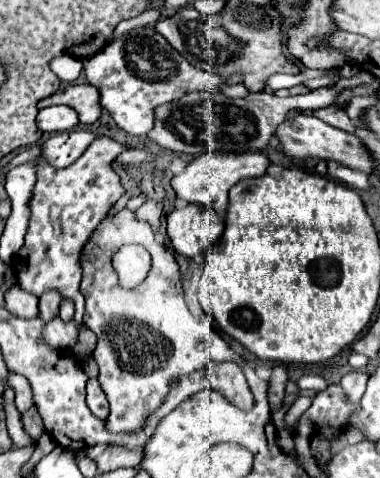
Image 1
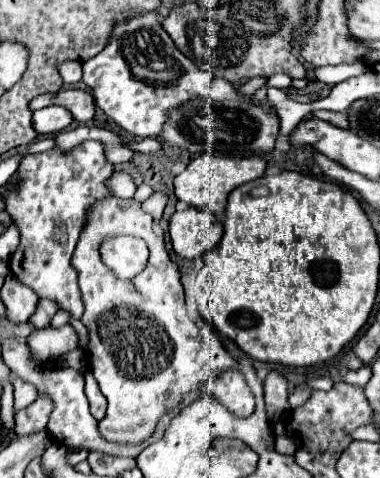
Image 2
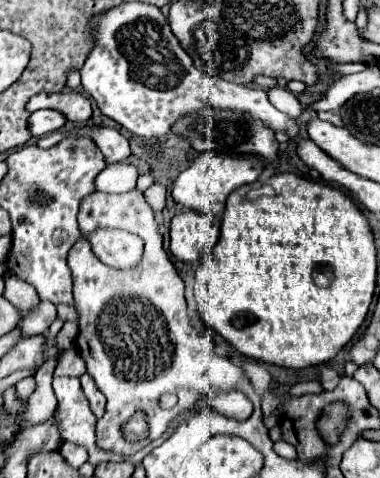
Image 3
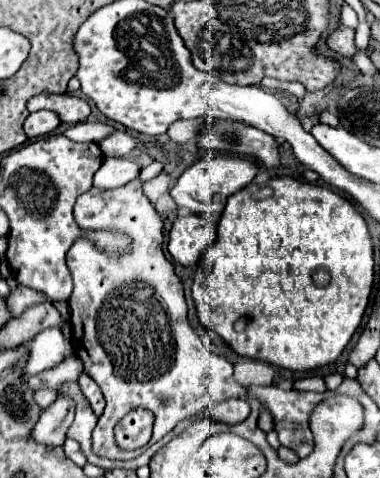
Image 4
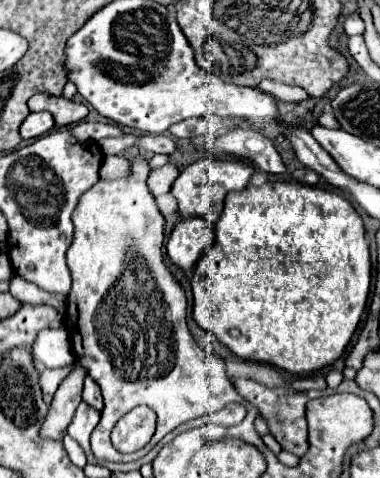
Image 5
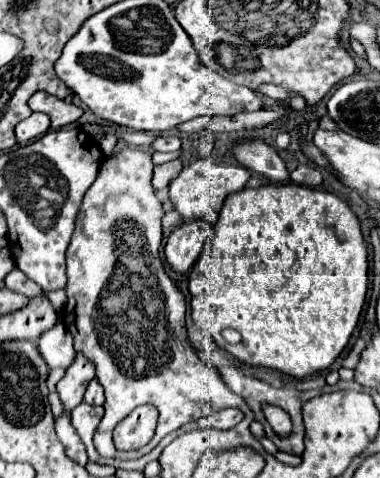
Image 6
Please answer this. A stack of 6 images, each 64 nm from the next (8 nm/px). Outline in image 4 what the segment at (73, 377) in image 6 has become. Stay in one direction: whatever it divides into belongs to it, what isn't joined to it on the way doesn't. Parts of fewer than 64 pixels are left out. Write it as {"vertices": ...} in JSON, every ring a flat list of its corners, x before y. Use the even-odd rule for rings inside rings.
{"vertices":[[58,398,32,428,32,438,38,444,62,446,66,440,66,430,74,420,74,402,68,398]]}

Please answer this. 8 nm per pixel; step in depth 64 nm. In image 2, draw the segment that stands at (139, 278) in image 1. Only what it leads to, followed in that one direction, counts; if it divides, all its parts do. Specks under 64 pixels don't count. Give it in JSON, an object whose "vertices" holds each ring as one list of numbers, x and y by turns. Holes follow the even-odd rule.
{"vertices":[[118,236,102,244,102,260,122,280,132,280,148,264,148,248,144,240]]}

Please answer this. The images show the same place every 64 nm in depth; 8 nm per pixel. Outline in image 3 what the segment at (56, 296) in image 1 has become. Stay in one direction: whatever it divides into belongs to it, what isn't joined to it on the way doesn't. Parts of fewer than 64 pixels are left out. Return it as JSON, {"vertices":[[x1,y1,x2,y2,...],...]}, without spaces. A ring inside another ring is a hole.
{"vertices":[[40,302,24,320,22,320,22,334,34,336,44,334,48,326,56,320,56,306,48,302]]}

